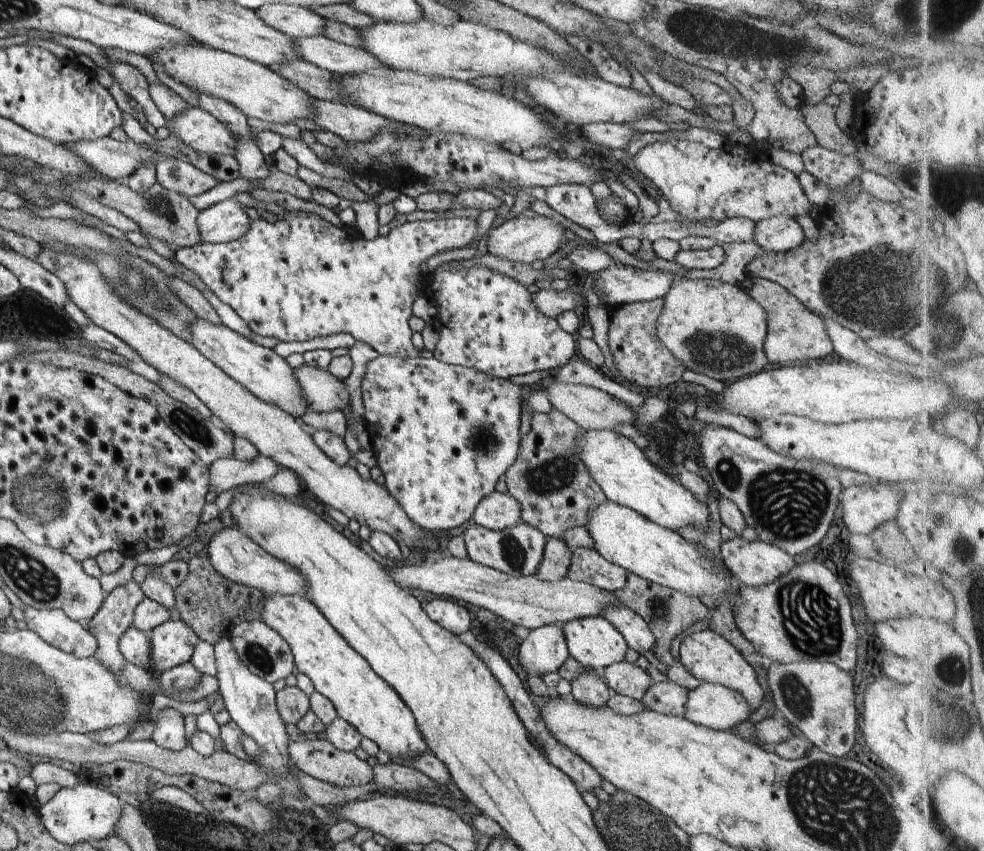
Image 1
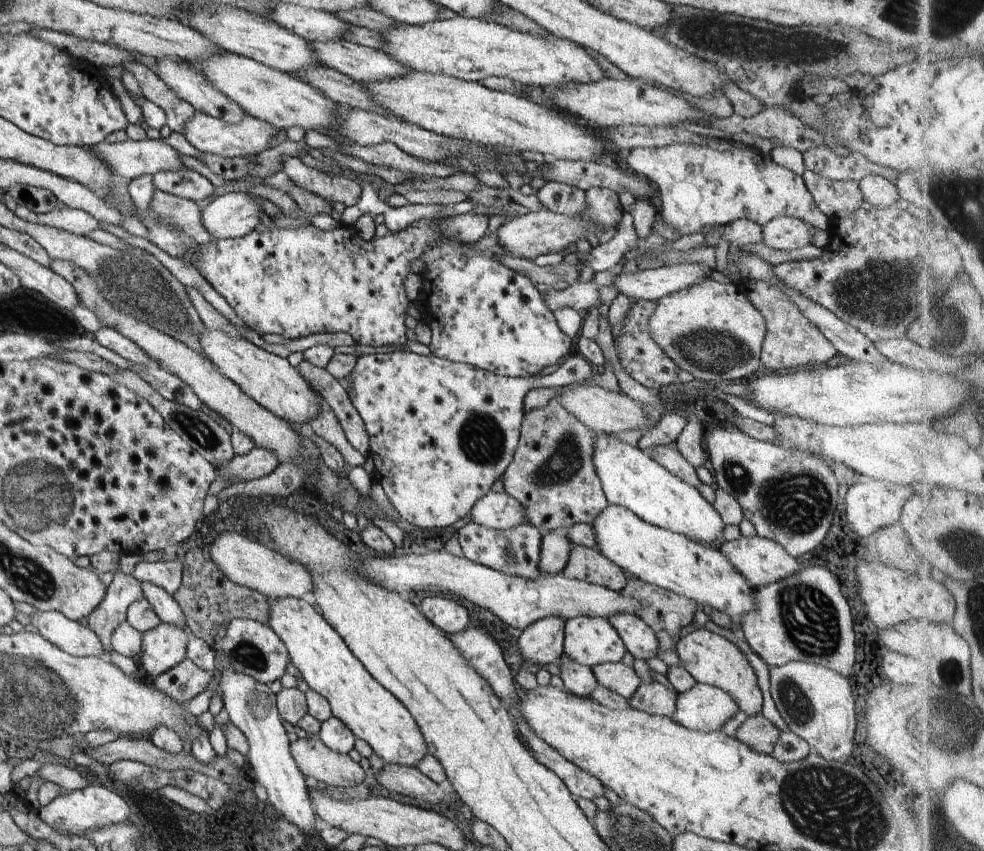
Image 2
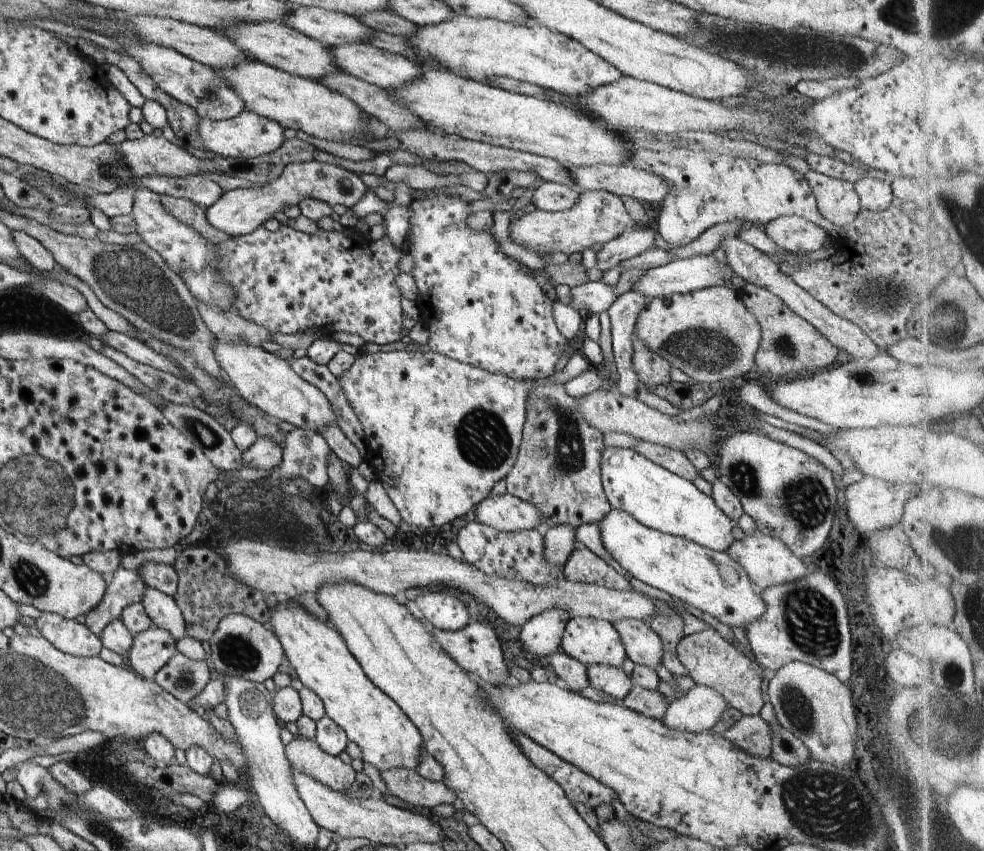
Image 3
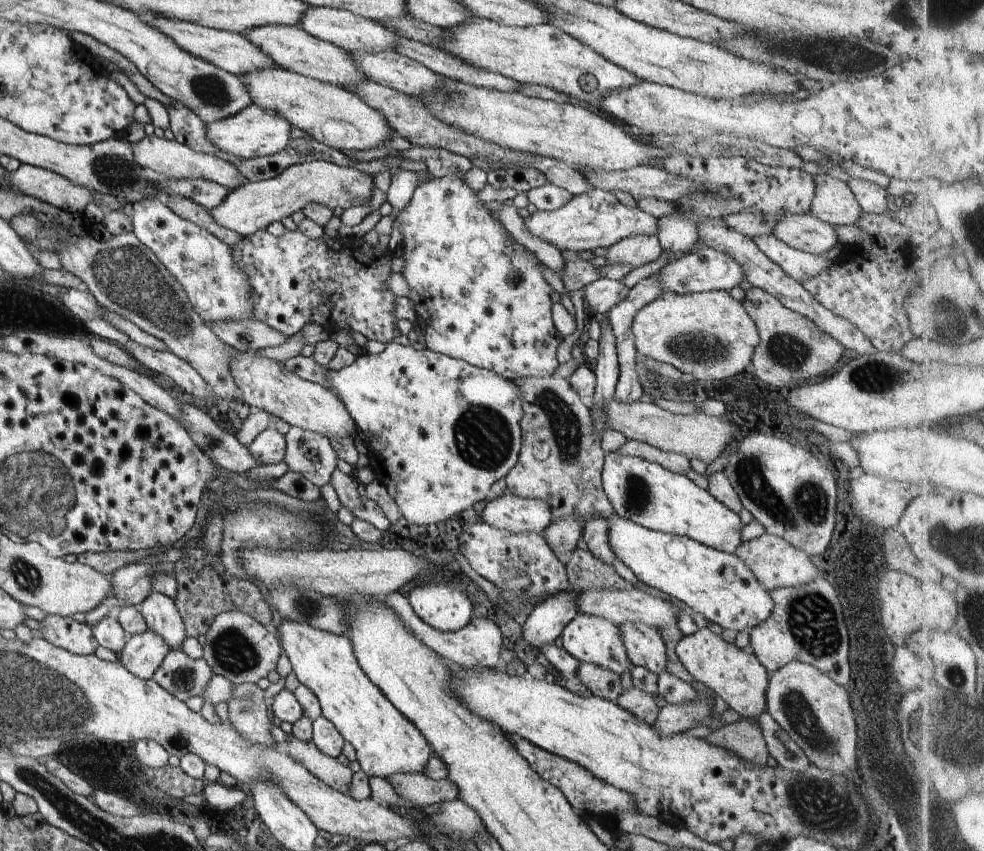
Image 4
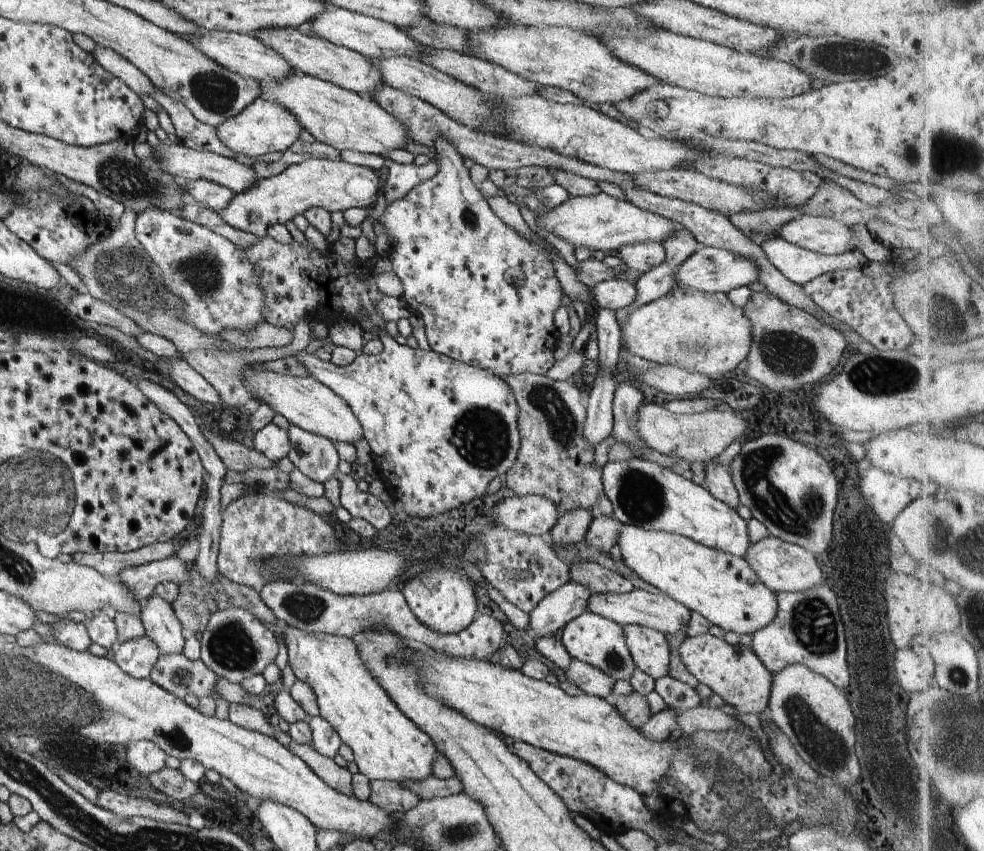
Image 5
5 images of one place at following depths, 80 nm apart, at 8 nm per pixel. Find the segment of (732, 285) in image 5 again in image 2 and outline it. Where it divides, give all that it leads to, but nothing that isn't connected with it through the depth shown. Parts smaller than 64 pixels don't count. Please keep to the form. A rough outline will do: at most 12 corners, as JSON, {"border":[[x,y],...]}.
{"border":[[698,263],[612,274],[632,301],[659,301],[712,271]]}

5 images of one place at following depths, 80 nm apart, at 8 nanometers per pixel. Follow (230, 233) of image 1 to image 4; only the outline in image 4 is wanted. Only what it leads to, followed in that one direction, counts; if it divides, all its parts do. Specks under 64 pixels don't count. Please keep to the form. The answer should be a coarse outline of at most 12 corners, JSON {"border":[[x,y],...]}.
{"border":[[323,160],[231,189],[210,212],[245,237],[308,203],[370,202],[373,178]]}

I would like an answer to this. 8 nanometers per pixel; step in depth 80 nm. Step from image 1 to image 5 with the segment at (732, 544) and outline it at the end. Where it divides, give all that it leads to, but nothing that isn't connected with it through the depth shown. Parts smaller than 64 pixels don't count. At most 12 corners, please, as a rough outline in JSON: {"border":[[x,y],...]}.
{"border":[[774,536],[744,559],[774,593],[822,584],[814,554]]}

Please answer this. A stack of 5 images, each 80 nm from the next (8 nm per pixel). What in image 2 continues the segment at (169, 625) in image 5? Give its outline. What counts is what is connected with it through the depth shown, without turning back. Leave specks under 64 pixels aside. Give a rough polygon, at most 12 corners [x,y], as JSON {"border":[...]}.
{"border":[[151,582],[141,587],[162,623],[176,625],[191,636],[173,595]]}

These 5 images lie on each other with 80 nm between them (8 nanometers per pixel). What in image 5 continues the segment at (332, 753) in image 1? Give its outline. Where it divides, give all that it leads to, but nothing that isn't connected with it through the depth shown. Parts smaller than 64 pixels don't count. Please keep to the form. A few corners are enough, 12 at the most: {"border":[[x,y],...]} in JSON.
{"border":[[291,742],[290,752],[333,790],[354,796],[353,775],[312,744]]}

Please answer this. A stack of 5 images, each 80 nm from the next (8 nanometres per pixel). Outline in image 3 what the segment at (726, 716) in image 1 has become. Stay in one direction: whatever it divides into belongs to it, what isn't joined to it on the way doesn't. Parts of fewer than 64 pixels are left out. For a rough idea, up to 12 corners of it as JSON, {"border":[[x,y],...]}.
{"border":[[696,684],[669,704],[671,729],[712,730],[729,707]]}

